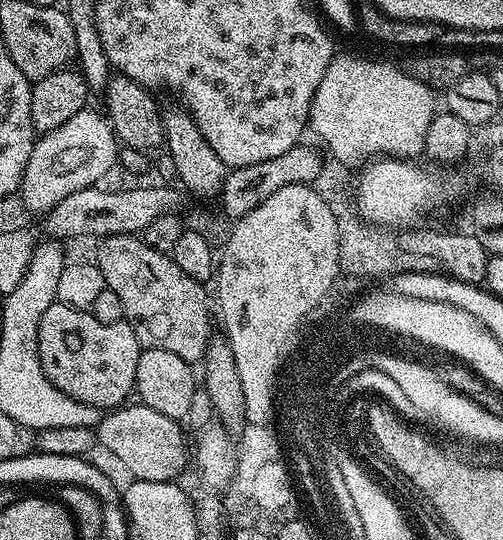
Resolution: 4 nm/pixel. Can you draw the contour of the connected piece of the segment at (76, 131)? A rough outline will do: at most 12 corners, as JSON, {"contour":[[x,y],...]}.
{"contour":[[92,107],[36,137],[18,197],[47,215],[117,164]]}

